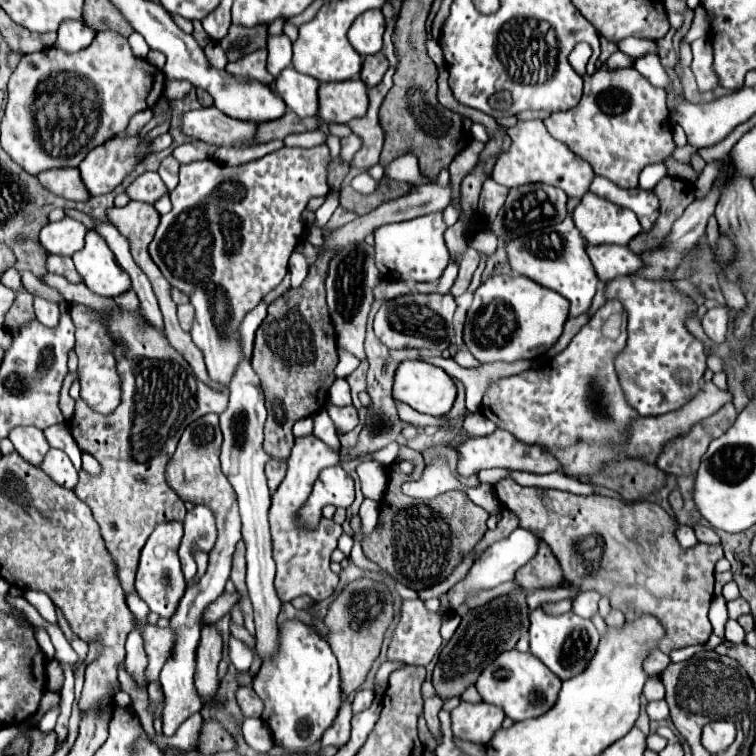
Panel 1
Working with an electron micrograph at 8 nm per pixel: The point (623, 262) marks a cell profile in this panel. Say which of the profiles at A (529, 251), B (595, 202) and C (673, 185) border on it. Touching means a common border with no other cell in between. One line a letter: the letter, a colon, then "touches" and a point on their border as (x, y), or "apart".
A: touches (591, 264)
B: touches (606, 243)
C: touches (631, 251)

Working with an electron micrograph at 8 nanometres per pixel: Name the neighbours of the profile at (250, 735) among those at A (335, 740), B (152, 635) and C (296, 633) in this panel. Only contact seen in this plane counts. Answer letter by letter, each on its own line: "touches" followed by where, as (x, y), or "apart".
A: apart
B: apart
C: touches (268, 729)

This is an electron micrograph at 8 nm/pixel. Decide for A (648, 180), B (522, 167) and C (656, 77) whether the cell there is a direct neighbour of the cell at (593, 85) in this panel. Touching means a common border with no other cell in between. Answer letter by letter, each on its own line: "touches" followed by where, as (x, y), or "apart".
A: touches (645, 167)
B: touches (568, 147)
C: touches (648, 79)

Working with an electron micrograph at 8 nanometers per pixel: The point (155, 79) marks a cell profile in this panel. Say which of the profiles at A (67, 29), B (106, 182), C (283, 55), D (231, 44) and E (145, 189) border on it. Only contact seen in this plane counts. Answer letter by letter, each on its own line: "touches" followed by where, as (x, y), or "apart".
A: touches (78, 50)
B: touches (96, 147)
C: apart
D: apart
E: apart

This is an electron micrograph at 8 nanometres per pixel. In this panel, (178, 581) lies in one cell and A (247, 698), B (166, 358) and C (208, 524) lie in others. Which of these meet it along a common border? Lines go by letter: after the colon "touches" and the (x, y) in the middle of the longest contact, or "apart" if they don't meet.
A: apart
B: touches (146, 542)
C: touches (182, 536)

